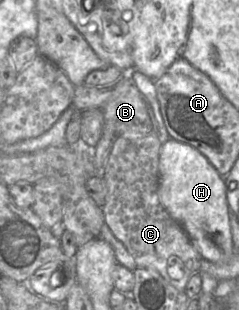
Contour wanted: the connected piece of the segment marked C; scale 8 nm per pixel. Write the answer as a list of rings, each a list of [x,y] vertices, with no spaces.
[[[153,134],[117,136],[103,171],[107,195],[102,210],[105,224],[125,246],[137,267],[154,269],[170,285],[184,291],[189,278],[200,272],[203,258],[159,201],[161,146],[158,136]]]

